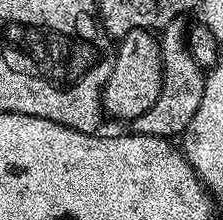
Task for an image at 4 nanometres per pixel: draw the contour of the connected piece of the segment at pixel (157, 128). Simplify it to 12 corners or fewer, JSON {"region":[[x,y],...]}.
{"region":[[160,32],[162,89],[132,122],[139,136],[178,138],[196,118],[207,73],[182,37]]}

